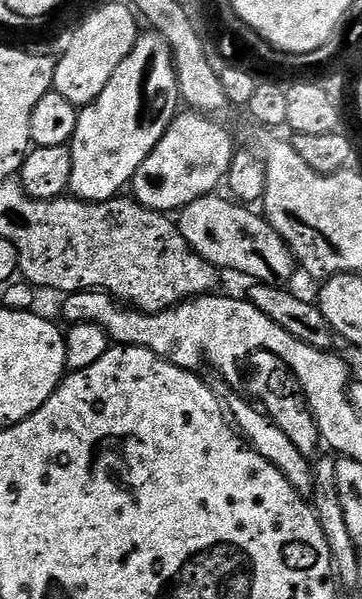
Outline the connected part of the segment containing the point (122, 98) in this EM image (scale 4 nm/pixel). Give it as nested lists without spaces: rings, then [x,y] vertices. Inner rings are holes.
[[[154,32],[140,33],[134,48],[117,64],[117,72],[109,76],[109,84],[101,91],[101,96],[88,106],[79,110],[77,128],[71,141],[71,175],[67,177],[70,193],[80,202],[107,202],[116,197],[119,190],[130,183],[131,178],[141,168],[141,164],[157,148],[161,136],[171,127],[171,122],[177,116],[181,99],[179,85],[175,75],[175,62],[171,59],[171,50],[166,42]]]

